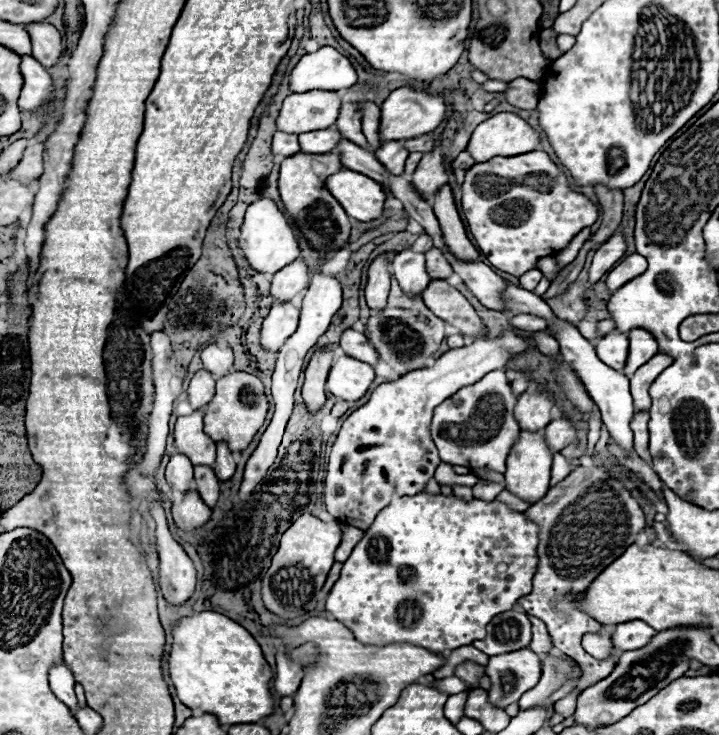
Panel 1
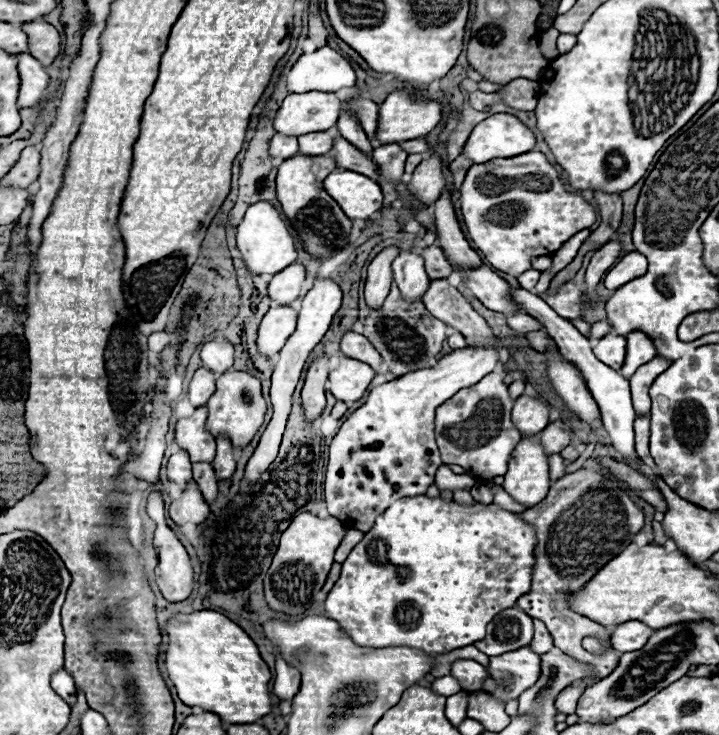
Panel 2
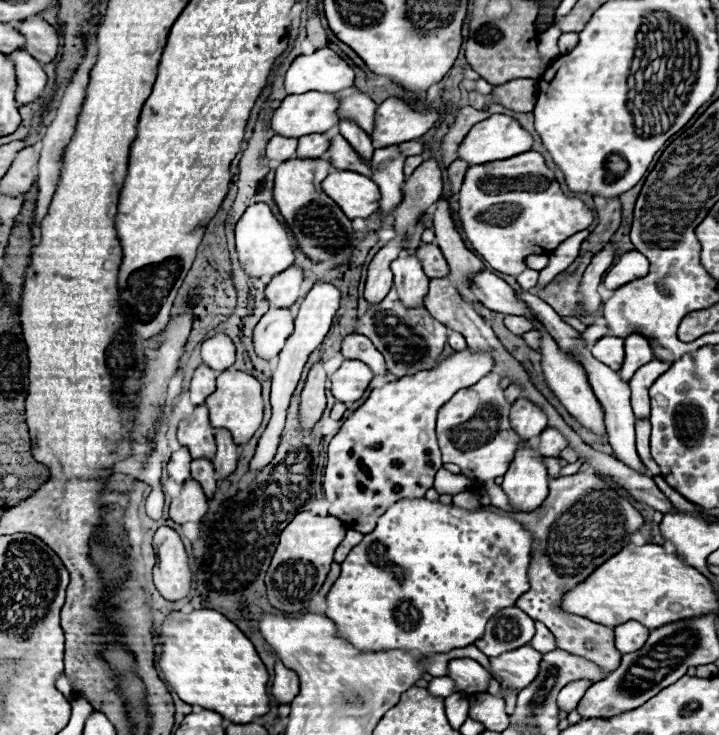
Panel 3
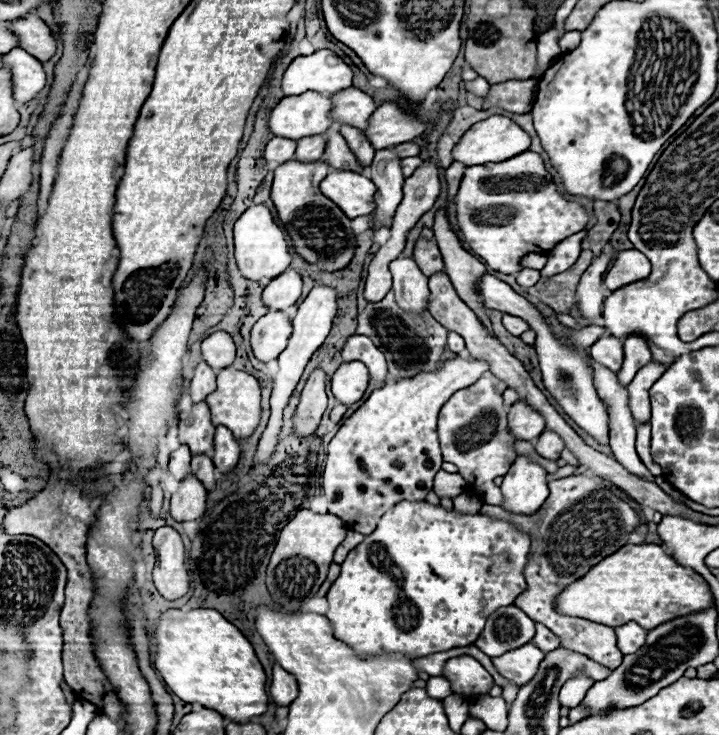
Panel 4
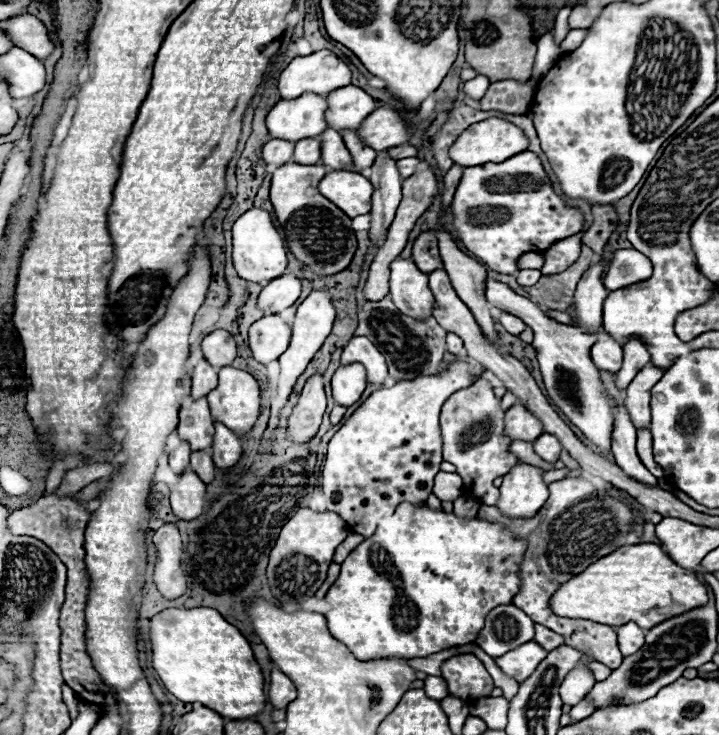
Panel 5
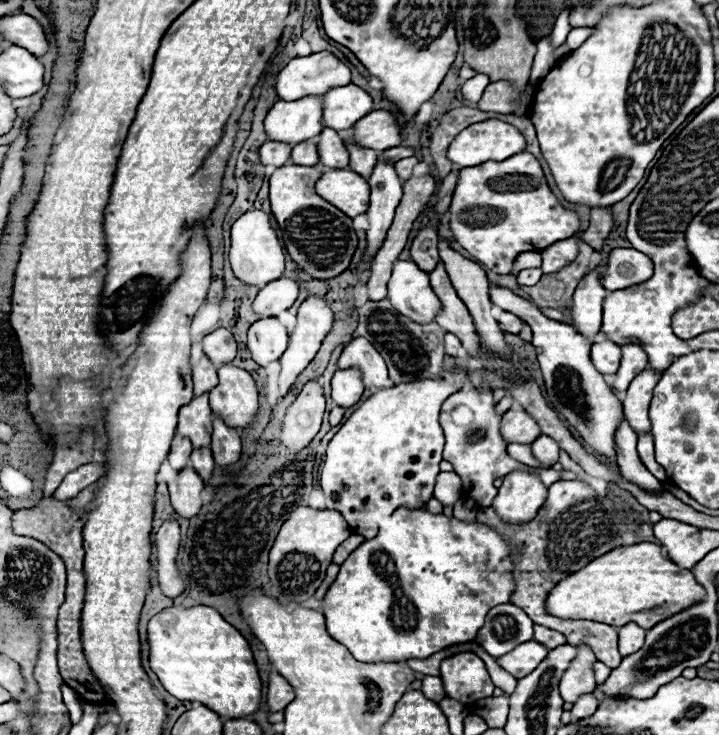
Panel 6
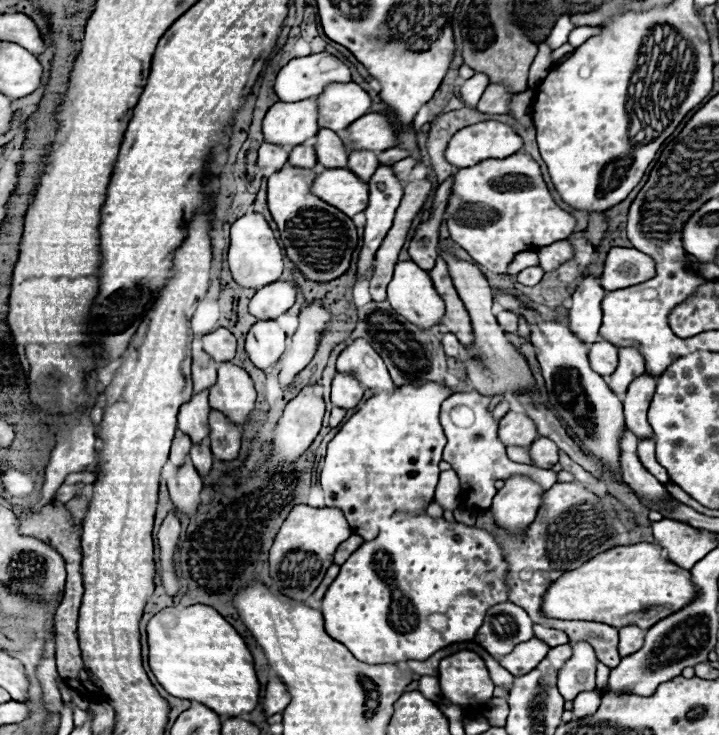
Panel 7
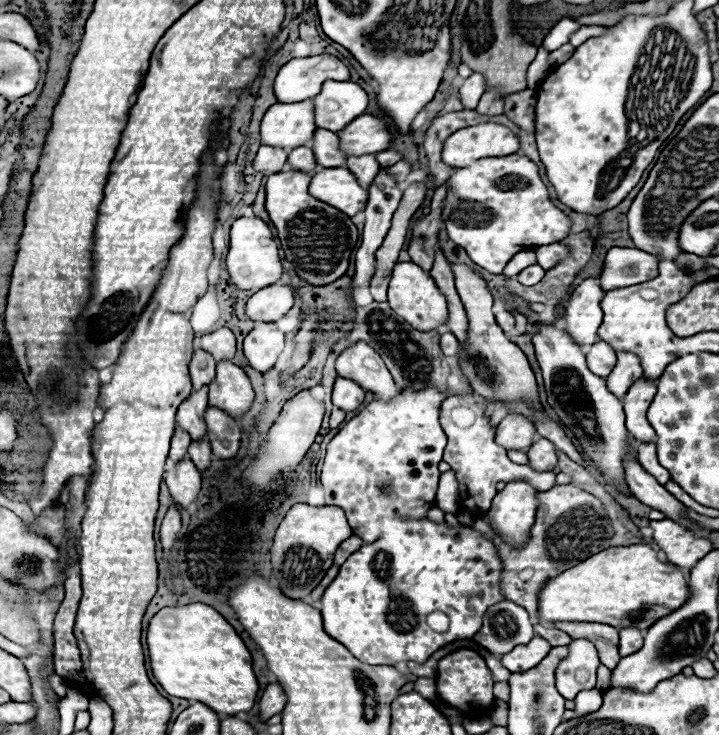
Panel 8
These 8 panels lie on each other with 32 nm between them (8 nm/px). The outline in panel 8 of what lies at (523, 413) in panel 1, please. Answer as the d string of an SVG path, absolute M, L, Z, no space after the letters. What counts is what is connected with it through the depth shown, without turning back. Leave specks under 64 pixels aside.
M510 412L502 420L502 424L498 424L498 428L496 428L496 442L500 446L504 446L506 450L510 450L510 448L528 450L534 442L534 434L536 434L536 428L534 428L532 420L528 420L522 414Z

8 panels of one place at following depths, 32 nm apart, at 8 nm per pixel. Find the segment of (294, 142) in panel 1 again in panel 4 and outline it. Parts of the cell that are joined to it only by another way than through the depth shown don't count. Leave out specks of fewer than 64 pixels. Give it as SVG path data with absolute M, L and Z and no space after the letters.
M274 136L264 150L264 158L268 162L278 162L284 164L286 160L294 160L294 152L296 152L296 140L288 140L288 138L278 138Z

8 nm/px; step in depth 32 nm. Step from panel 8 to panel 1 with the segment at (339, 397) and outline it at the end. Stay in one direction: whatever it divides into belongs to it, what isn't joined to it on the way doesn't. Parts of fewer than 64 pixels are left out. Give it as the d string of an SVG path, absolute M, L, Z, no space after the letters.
M340 354L328 376L328 390L342 400L354 402L368 392L374 378L374 368L368 362Z

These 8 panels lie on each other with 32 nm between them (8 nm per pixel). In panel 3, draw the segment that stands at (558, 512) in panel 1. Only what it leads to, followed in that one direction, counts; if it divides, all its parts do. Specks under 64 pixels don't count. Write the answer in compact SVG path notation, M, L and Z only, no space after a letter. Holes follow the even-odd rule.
M580 470L570 476L560 476L550 482L548 498L532 512L512 514L534 534L532 564L528 570L530 592L516 600L516 606L524 610L532 620L540 620L554 634L556 646L574 656L592 660L602 672L612 672L620 666L622 654L614 648L614 632L588 618L562 610L562 596L584 582L600 564L618 554L630 536L644 524L642 514L632 502L618 492L618 484L600 474ZM592 640L596 648L584 648L584 642Z

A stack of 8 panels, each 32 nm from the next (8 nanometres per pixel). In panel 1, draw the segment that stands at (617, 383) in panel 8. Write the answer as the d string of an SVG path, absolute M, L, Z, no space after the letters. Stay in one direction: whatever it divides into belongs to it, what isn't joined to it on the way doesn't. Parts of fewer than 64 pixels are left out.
M632 328L628 332L628 338L630 338L630 354L628 354L626 368L622 372L630 378L632 372L636 372L636 368L640 368L640 364L648 362L658 352L658 342L656 342L654 334L644 328Z

